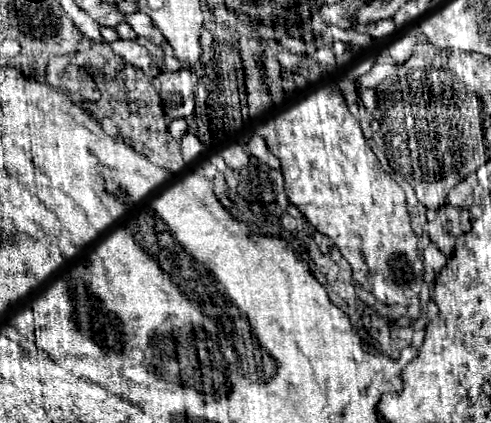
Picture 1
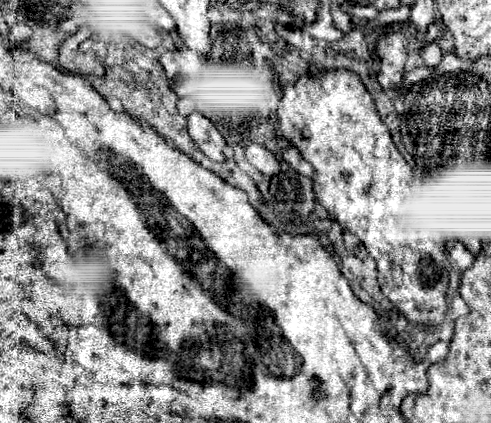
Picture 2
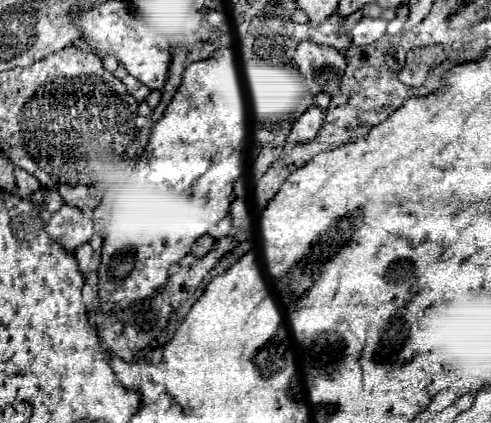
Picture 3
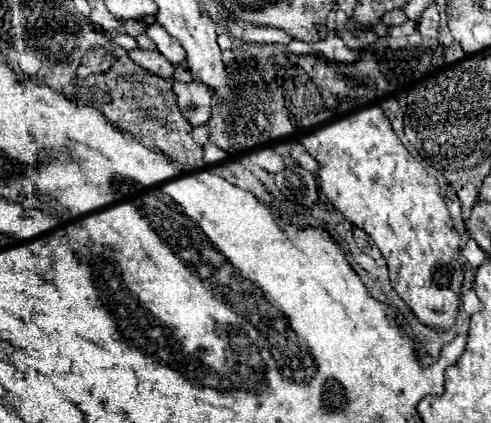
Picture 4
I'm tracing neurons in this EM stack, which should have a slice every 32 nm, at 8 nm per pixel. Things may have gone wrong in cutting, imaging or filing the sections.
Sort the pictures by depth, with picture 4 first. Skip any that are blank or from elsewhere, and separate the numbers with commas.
4, 2, 1, 3

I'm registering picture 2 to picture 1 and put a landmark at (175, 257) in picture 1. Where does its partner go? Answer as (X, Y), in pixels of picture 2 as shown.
(207, 266)

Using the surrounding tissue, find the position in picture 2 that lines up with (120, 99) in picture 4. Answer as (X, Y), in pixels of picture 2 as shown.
(109, 67)

